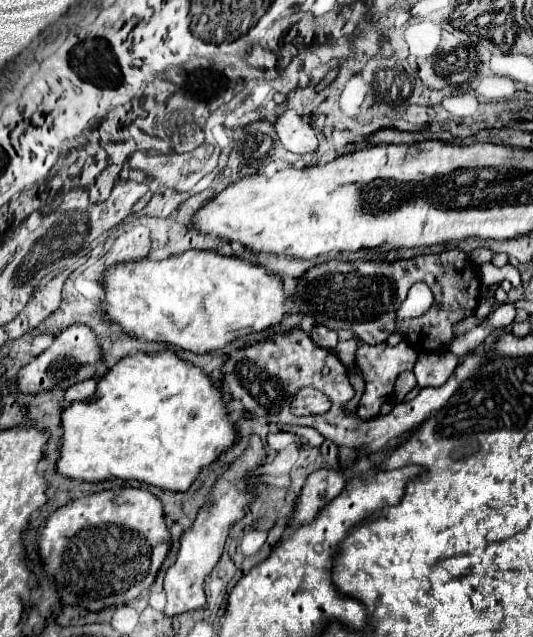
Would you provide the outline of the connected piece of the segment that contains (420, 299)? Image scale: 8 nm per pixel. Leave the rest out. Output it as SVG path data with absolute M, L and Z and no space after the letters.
M416 284L408 290L406 302L400 306L400 318L414 318L418 312L426 312L432 306L432 290L426 284Z

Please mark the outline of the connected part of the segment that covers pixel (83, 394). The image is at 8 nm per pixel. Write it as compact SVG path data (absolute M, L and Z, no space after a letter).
M90 378L90 380L78 382L76 386L70 386L64 392L64 402L70 404L70 402L76 402L76 400L88 400L88 398L94 396L94 392L96 392L96 378Z

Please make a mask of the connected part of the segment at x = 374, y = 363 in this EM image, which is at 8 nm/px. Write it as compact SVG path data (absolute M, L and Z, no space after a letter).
M362 342L358 352L356 352L356 362L362 370L362 376L364 376L364 382L366 382L366 390L364 390L364 396L360 400L357 407L357 415L362 420L372 420L380 414L382 404L392 396L394 392L394 382L398 378L400 372L404 370L412 370L414 364L416 364L416 358L418 358L418 352L414 350L414 346L388 346L386 342L382 344L366 344Z

